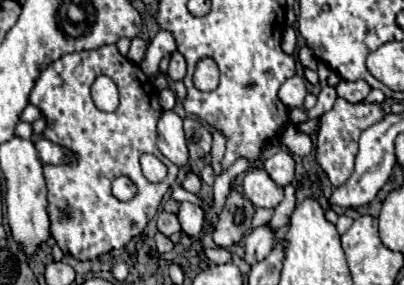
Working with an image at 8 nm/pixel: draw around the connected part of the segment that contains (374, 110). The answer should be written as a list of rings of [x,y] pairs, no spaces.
[[[336,98],[332,110],[320,116],[320,126],[316,134],[316,158],[320,168],[328,174],[332,186],[342,186],[354,170],[358,153],[358,136],[368,126],[380,122],[384,118],[384,110],[380,104],[352,104],[344,98]]]

